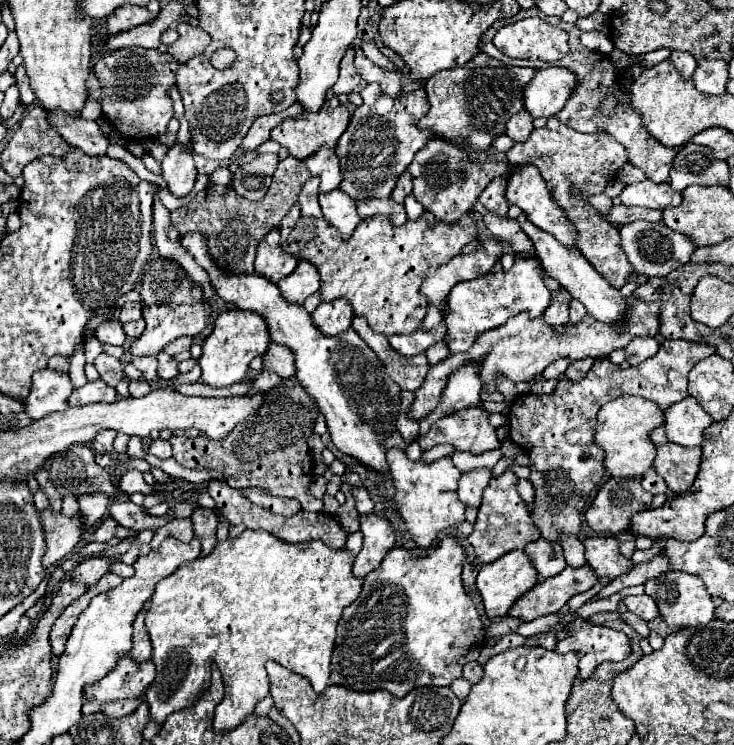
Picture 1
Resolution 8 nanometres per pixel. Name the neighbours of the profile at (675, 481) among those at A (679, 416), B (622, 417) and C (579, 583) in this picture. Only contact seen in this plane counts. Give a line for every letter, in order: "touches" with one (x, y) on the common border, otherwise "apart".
A: touches (684, 445)
B: touches (655, 456)
C: apart

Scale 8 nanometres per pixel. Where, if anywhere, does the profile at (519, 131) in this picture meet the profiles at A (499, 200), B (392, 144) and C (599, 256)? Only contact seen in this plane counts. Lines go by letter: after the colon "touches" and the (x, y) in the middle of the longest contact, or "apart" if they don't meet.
A: apart
B: apart
C: touches (527, 138)

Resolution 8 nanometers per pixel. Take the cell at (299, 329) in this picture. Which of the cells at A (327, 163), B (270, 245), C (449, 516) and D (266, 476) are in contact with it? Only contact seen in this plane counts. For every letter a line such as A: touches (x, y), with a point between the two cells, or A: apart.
A: apart
B: touches (264, 277)
C: touches (388, 464)
D: touches (308, 393)

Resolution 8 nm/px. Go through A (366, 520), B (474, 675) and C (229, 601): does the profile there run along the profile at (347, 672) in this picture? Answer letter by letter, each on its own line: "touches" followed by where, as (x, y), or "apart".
A: touches (381, 562)
B: touches (465, 664)
C: touches (336, 629)

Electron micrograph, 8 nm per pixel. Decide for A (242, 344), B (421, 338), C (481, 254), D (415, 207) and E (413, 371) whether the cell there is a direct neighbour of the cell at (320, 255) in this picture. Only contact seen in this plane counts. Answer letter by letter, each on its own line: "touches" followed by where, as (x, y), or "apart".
A: apart
B: touches (404, 333)
C: touches (428, 274)
D: touches (415, 219)
E: touches (370, 325)

